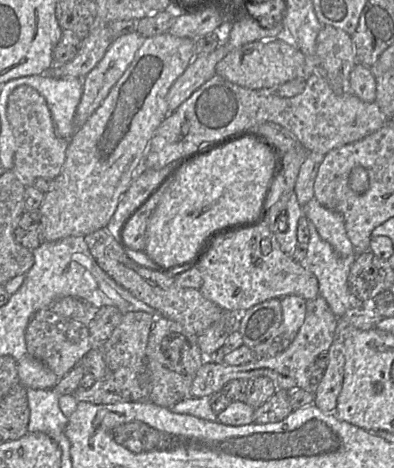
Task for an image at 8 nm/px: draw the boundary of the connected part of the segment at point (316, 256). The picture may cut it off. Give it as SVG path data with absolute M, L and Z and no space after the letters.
M309 219L308 228L310 233L310 240L307 245L307 253L304 261L304 266L317 278L319 285L319 296L326 300L333 314L337 318L341 318L348 310L354 307L370 305L359 302L350 292L348 287L349 271L351 265L357 257L357 254L355 253L347 257L338 256L331 245L320 237L316 227Z

